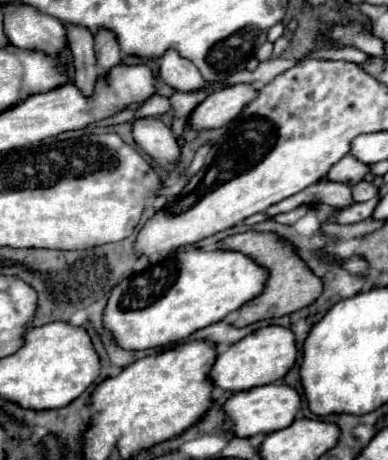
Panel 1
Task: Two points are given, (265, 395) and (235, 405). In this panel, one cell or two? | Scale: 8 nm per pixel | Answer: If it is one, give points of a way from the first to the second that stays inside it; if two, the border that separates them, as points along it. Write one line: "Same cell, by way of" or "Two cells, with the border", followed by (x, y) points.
Same cell, by way of (249, 398)

